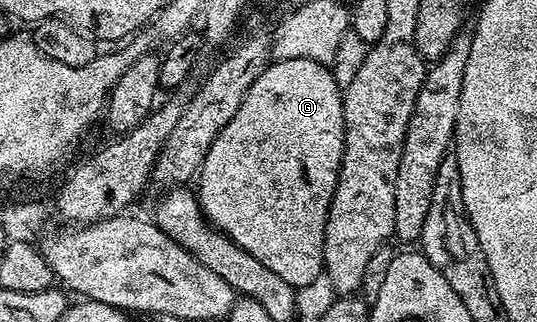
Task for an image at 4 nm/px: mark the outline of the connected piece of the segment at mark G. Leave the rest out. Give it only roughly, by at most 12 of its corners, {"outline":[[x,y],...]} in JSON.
{"outline":[[275,60],[208,147],[198,205],[295,290],[324,273],[343,90]]}

